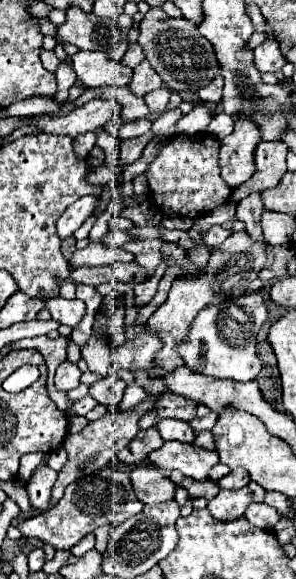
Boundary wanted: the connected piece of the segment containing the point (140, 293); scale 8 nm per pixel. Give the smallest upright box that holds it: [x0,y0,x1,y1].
[135,260,167,308]

